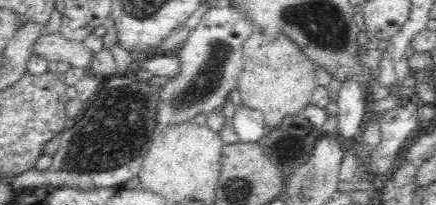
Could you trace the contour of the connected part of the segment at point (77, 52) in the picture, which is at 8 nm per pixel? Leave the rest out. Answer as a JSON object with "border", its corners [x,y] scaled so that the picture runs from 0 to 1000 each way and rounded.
{"border":[[[133,156],[94,171],[73,224],[73,263],[101,283],[110,302],[138,298],[158,327],[204,341],[213,312],[213,259],[200,249],[186,205],[163,205],[144,185]]]}

